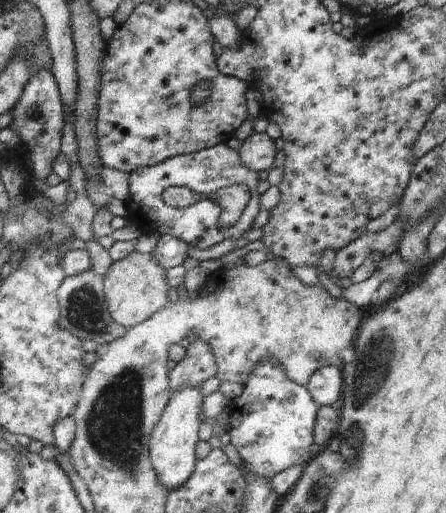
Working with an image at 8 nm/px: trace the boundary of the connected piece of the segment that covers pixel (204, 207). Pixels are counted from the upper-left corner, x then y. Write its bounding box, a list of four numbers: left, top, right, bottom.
[128,143,261,249]

